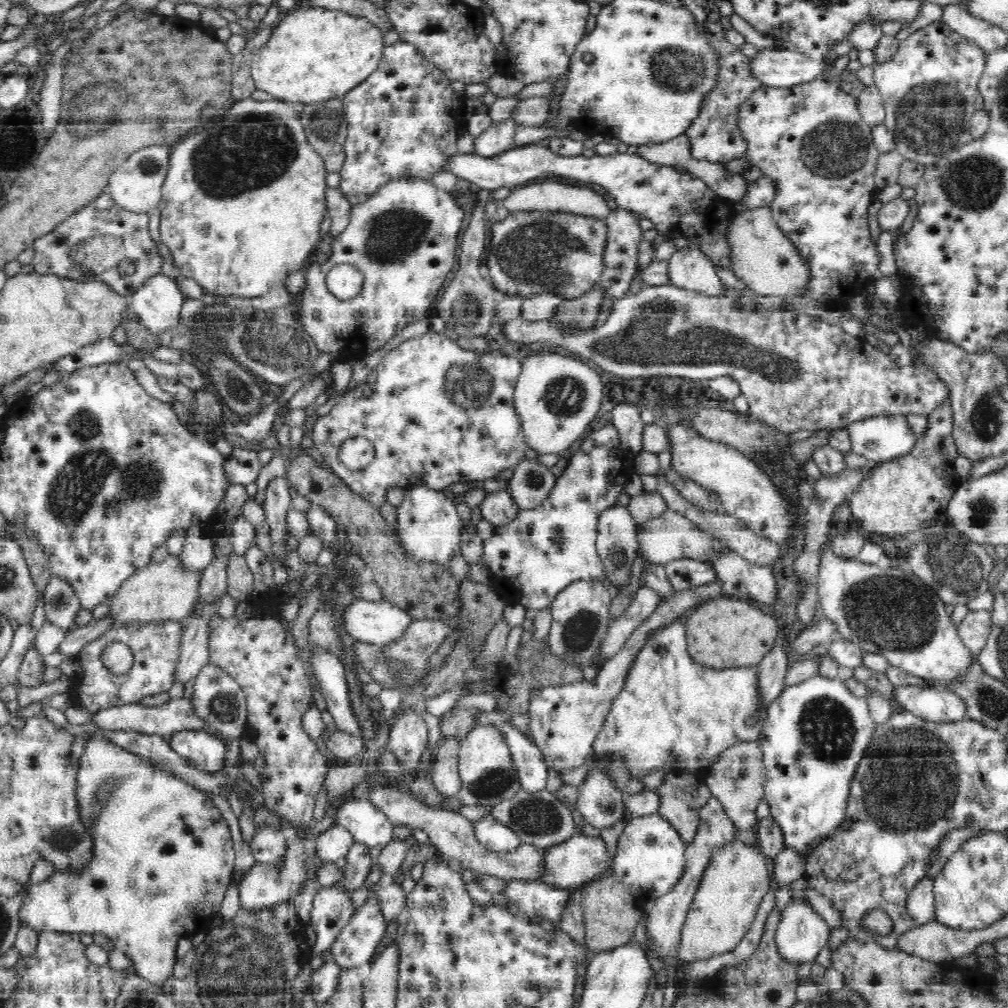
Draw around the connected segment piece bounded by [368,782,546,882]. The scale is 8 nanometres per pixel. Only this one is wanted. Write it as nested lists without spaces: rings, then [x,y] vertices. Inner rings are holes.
[[[391,782],[388,786],[373,788],[368,793],[373,806],[380,809],[392,825],[403,824],[424,830],[429,836],[431,844],[438,851],[438,855],[448,861],[454,861],[464,869],[469,869],[476,874],[496,876],[504,880],[542,881],[544,874],[544,854],[534,844],[524,844],[513,850],[514,852],[488,852],[482,843],[478,843],[474,834],[474,825],[468,818],[459,812],[445,809],[431,808],[415,800],[407,786],[402,783]]]

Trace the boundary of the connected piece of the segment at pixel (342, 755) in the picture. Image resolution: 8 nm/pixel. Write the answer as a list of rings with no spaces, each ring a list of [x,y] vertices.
[[[326,730],[324,738],[330,754],[334,754],[341,763],[360,764],[362,760],[366,760],[362,756],[367,751],[362,737],[354,737],[340,730],[330,734]]]

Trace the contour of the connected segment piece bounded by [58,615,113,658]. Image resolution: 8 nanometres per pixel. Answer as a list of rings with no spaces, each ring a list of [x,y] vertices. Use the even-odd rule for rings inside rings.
[[[106,616],[104,619],[92,620],[86,626],[72,626],[65,629],[65,635],[62,642],[59,644],[59,650],[63,654],[63,658],[78,657],[80,651],[88,642],[98,638],[113,626],[113,618]]]

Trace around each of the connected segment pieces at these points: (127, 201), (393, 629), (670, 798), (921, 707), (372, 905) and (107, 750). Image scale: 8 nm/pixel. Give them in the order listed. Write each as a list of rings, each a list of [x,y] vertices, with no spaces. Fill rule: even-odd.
[[[150,145],[133,152],[120,164],[104,186],[104,192],[112,196],[116,205],[135,213],[148,213],[161,204],[161,192],[165,176],[169,172],[169,156],[172,145]]]
[[[356,599],[343,614],[345,630],[355,641],[386,645],[400,640],[412,622],[412,615],[388,599]]]
[[[686,770],[668,772],[665,774],[665,778],[666,780],[655,791],[660,795],[660,807],[657,811],[668,820],[674,830],[678,831],[684,844],[692,842],[699,825],[699,808],[710,800],[711,791],[707,788],[702,775],[690,773]]]
[[[893,685],[892,696],[920,720],[934,722],[964,720],[966,705],[962,697],[942,686]]]
[[[370,893],[333,940],[328,950],[329,956],[340,968],[357,968],[360,964],[369,963],[376,954],[387,924],[377,898]]]
[[[100,737],[90,738],[86,744],[86,756],[82,756],[82,768],[78,770],[78,808],[82,808],[82,824],[88,829],[93,837],[94,860],[90,860],[90,866],[81,875],[74,875],[74,872],[54,872],[47,880],[29,885],[26,888],[26,895],[19,909],[19,922],[24,927],[41,934],[42,931],[56,931],[59,933],[81,933],[106,935],[114,948],[119,948],[130,958],[136,974],[148,982],[163,987],[165,982],[172,978],[172,966],[178,959],[176,947],[180,938],[191,938],[192,934],[182,932],[194,932],[204,926],[206,918],[214,912],[218,912],[222,899],[225,898],[226,889],[233,883],[232,874],[235,868],[235,852],[232,847],[232,836],[228,823],[222,817],[220,810],[214,805],[211,799],[206,798],[203,793],[195,792],[190,784],[178,778],[178,776],[161,770],[146,758],[133,754],[110,740]]]

